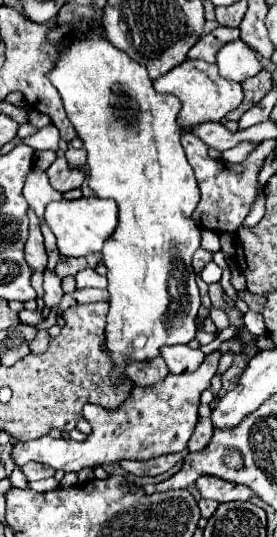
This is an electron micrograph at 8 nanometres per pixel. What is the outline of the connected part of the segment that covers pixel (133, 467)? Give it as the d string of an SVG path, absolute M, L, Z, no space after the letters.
M179 451L179 453L153 457L147 461L123 461L121 467L131 475L159 475L159 473L169 471L173 465L181 463L185 455L187 455L187 451Z

